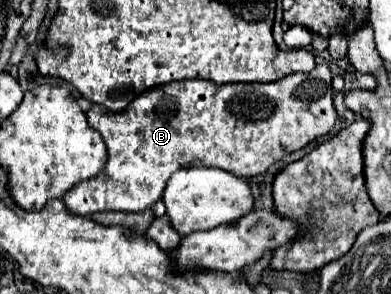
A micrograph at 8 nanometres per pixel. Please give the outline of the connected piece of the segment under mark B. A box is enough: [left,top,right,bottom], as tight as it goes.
[63,64,337,216]

